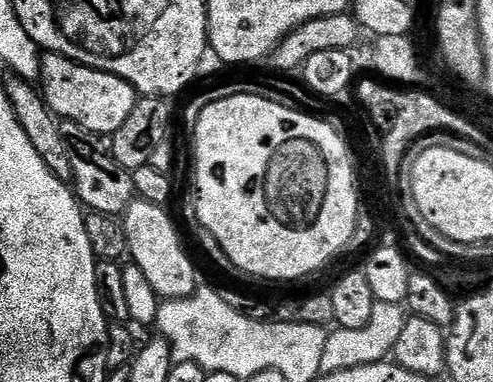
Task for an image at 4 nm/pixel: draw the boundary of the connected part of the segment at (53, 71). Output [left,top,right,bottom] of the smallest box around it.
[41,52,137,135]

